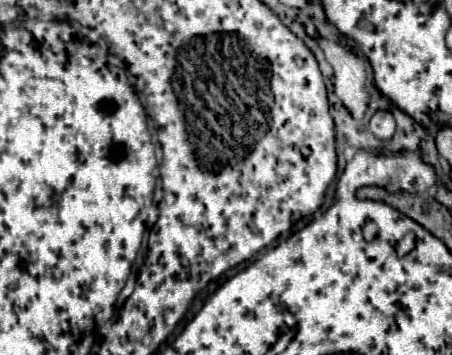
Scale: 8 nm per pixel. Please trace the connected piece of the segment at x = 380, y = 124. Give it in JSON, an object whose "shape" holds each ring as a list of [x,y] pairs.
{"shape":[[[379,109],[379,111],[371,117],[371,121],[369,121],[369,129],[371,129],[379,139],[383,139],[383,141],[391,139],[393,133],[395,133],[395,119],[393,119],[391,111]]]}

